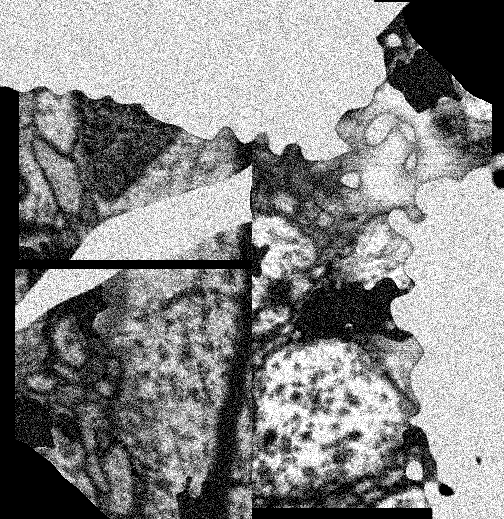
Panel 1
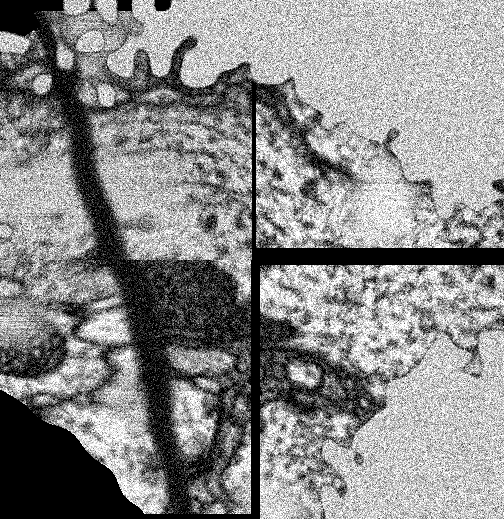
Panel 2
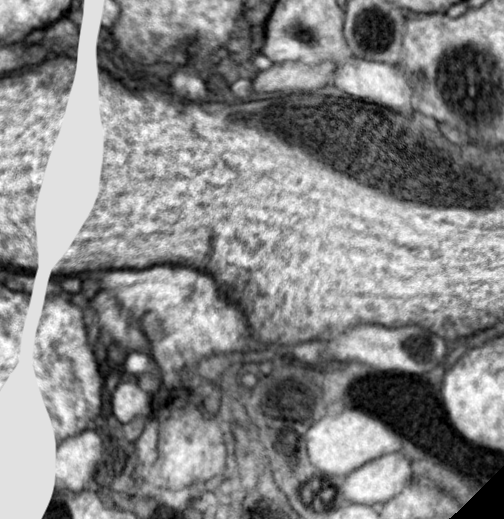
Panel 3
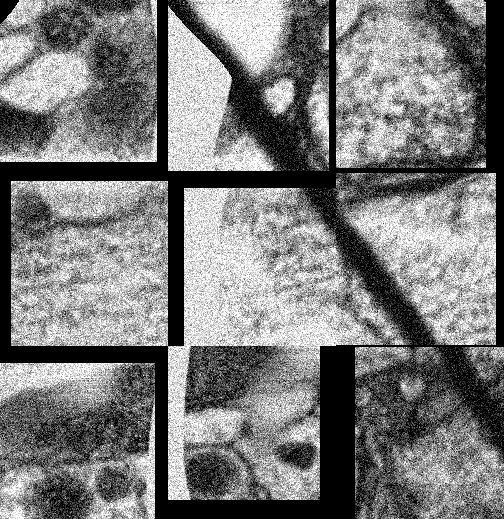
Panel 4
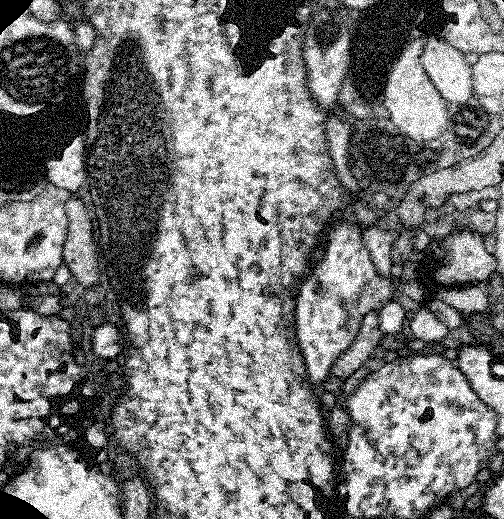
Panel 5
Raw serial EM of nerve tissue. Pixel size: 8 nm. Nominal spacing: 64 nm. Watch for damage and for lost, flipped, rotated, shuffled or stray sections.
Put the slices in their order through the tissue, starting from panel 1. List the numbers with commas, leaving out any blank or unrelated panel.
1, 4, 3, 5, 2

